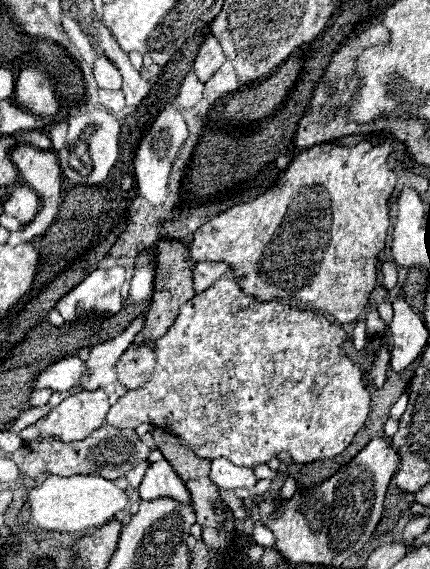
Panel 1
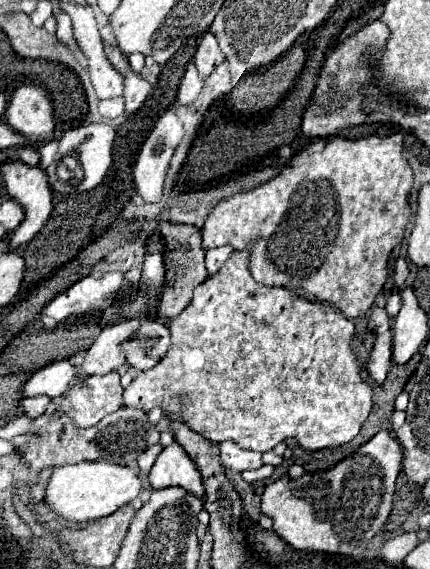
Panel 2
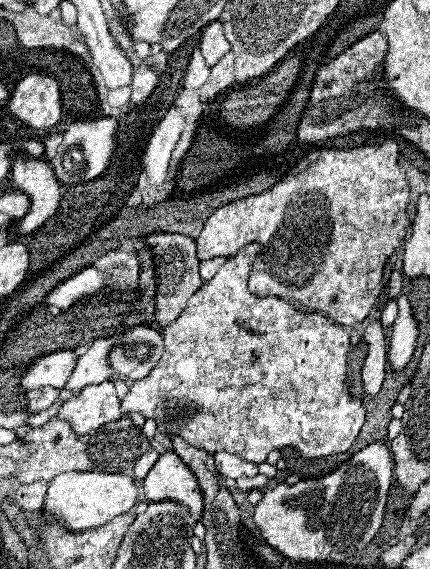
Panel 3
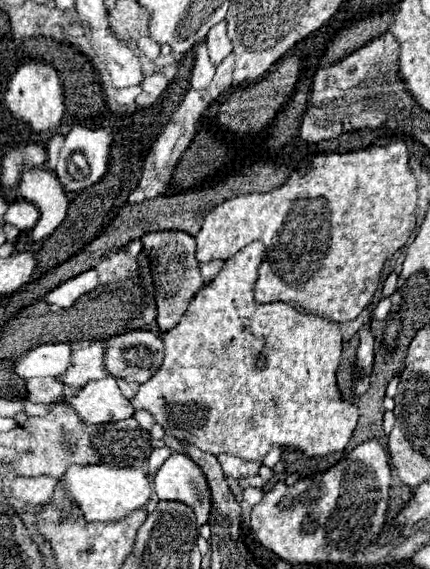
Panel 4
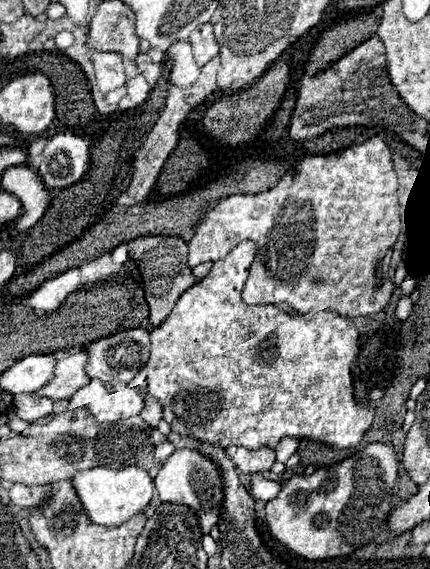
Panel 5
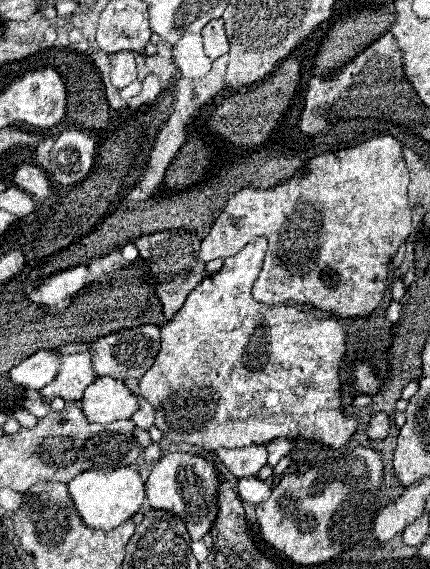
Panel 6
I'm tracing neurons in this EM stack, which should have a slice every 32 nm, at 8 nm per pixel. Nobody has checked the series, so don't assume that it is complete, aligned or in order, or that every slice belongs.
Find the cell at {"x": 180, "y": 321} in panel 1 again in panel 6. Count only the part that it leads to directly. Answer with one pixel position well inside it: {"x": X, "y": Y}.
{"x": 232, "y": 372}

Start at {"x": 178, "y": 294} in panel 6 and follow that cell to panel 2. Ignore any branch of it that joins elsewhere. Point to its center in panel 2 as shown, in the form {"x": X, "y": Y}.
{"x": 184, "y": 250}

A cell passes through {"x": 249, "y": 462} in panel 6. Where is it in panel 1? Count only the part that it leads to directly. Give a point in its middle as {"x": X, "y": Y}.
{"x": 225, "y": 474}

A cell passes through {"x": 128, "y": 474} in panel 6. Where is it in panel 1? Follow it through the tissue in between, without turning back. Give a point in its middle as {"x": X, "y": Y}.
{"x": 67, "y": 503}

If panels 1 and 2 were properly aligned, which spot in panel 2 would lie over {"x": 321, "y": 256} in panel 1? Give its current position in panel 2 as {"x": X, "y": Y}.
{"x": 328, "y": 249}

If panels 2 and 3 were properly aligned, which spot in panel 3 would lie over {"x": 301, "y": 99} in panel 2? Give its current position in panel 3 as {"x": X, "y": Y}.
{"x": 295, "y": 109}

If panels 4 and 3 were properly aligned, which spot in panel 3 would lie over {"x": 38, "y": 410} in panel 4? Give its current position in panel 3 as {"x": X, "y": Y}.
{"x": 35, "y": 422}

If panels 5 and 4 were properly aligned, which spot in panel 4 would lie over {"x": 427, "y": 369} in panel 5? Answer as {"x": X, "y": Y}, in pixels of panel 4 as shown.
{"x": 402, "y": 366}

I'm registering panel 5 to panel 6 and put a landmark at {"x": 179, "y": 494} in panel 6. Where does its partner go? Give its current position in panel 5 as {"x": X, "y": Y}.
{"x": 190, "y": 490}

